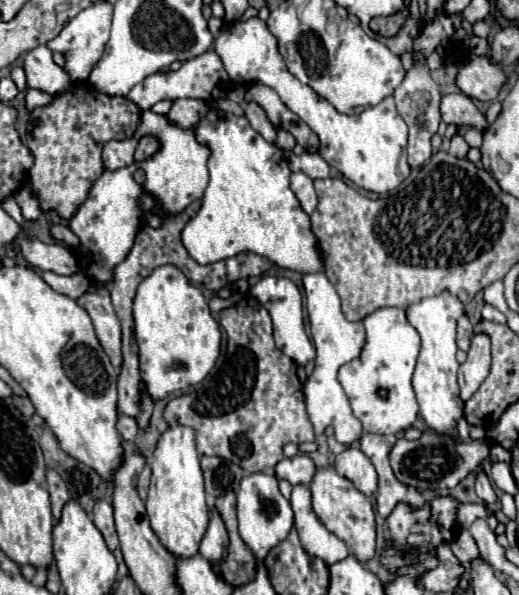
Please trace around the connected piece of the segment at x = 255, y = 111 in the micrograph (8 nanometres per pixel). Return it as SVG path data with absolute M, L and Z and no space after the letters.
M254 101L246 103L246 105L244 105L244 115L246 115L246 119L250 121L250 125L252 125L266 141L270 141L270 143L276 141L276 129L274 129L272 123L268 121L268 117L266 117L266 113L264 113L264 109L262 109L260 105L256 105Z

